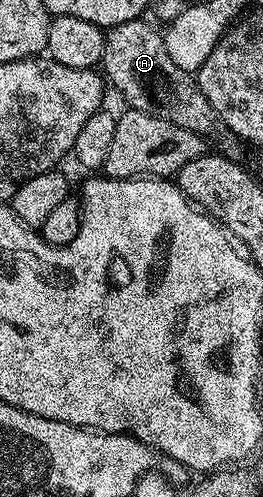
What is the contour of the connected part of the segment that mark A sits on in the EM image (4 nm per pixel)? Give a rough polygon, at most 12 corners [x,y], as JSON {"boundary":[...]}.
{"boundary":[[106,31],[100,71],[131,108],[203,137],[222,121],[163,32]]}

